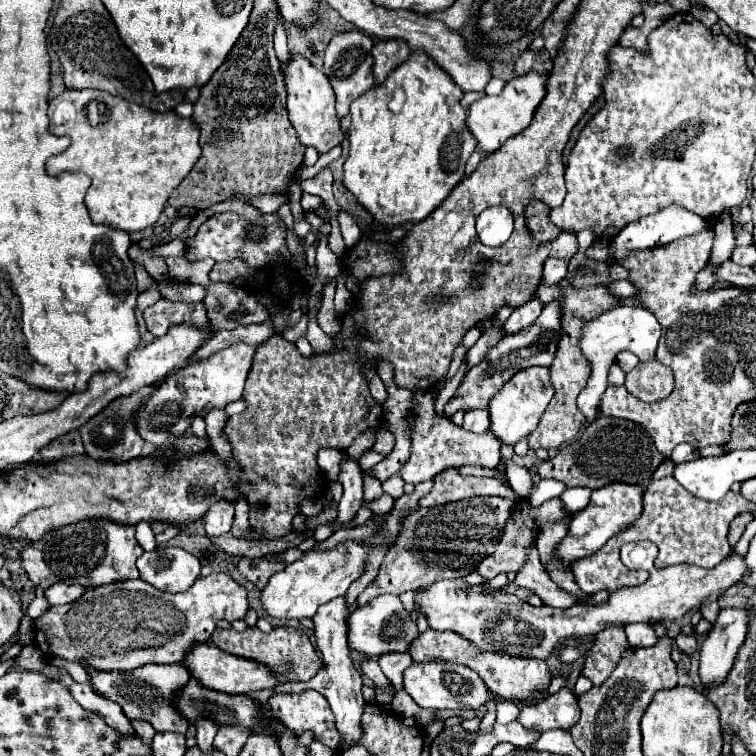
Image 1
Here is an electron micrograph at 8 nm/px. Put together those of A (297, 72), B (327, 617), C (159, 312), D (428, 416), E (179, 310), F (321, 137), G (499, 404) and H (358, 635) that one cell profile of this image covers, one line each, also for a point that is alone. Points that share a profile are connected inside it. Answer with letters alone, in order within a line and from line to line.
A F
B
C E
D
G
H

